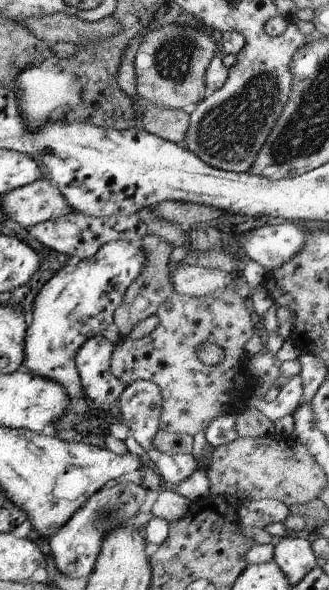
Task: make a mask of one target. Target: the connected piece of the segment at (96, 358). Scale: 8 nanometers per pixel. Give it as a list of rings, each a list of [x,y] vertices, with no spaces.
[[[97,335],[85,340],[75,352],[74,364],[77,375],[80,377],[80,384],[86,399],[99,416],[108,414],[111,405],[117,405],[121,392],[125,389],[125,385],[109,371],[112,351],[113,344],[102,335]]]

